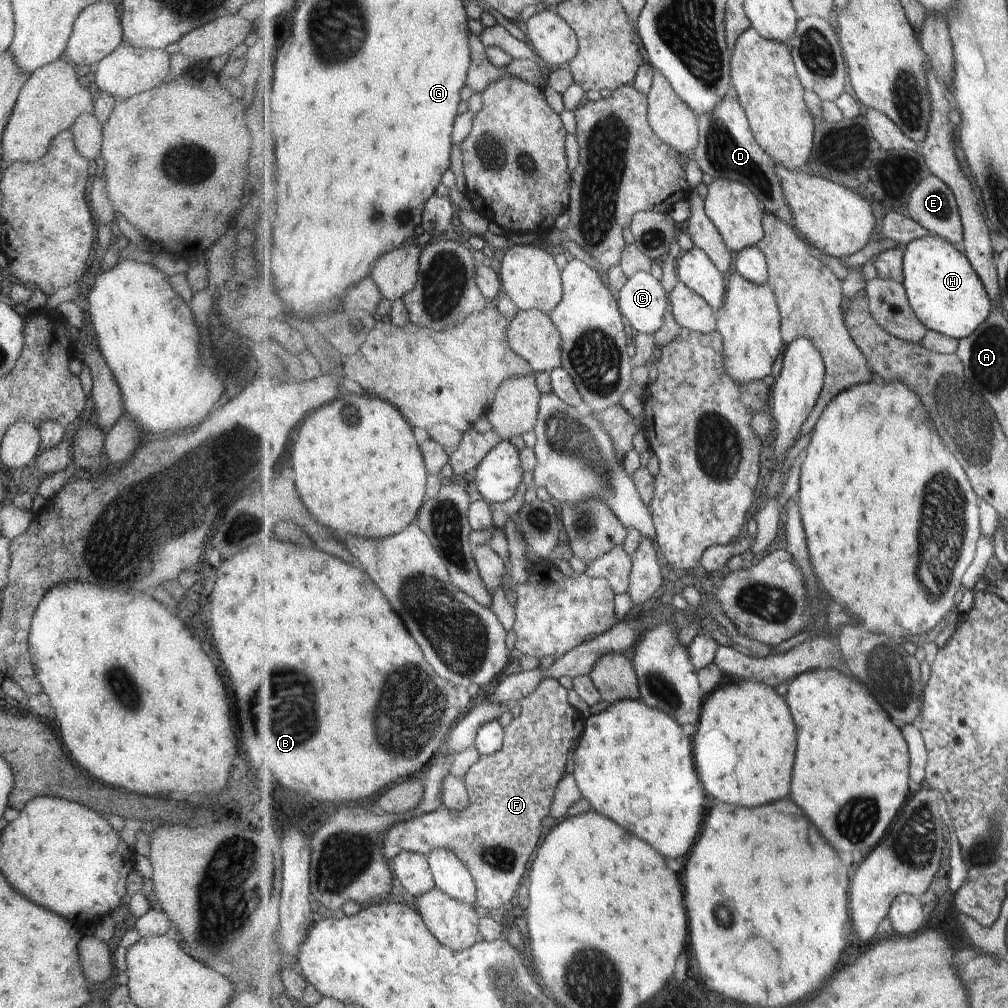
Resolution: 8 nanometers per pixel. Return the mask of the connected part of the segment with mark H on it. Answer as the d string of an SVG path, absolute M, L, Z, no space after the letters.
M935 234L912 240L903 251L904 285L919 320L932 331L960 341L969 338L989 318L994 306L967 255Z

